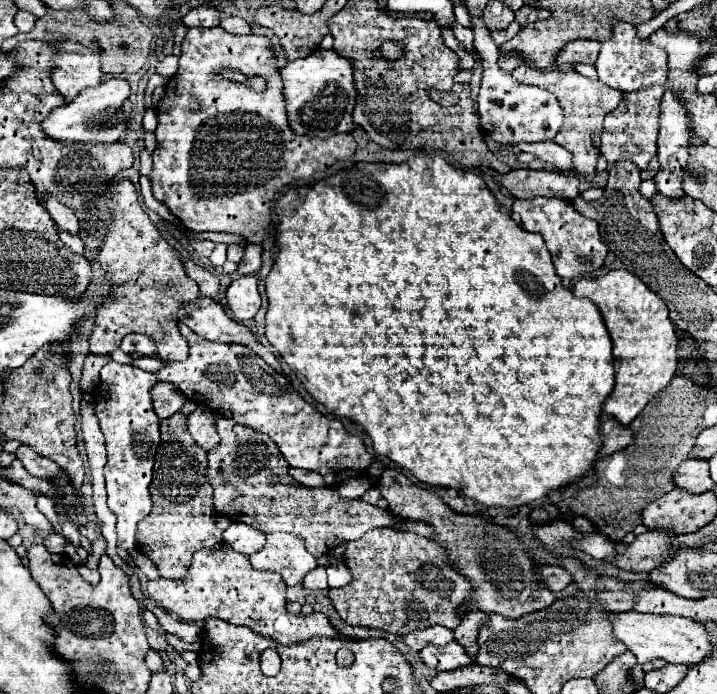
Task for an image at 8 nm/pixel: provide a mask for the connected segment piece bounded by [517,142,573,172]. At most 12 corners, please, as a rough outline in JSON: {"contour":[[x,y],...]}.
{"contour":[[519,142],[555,170],[571,170],[571,152],[555,142]]}

